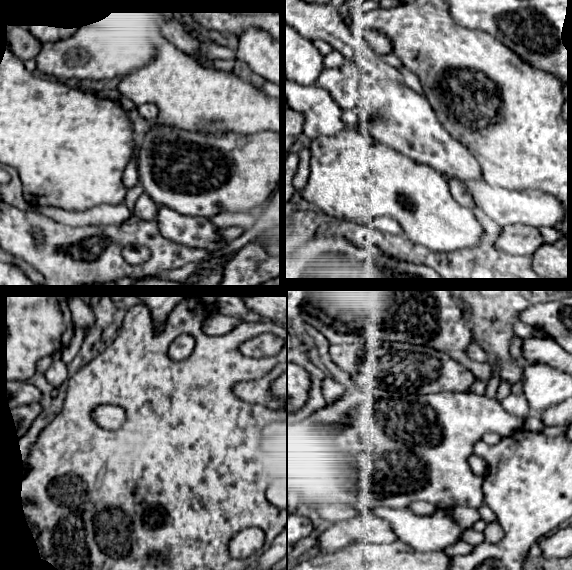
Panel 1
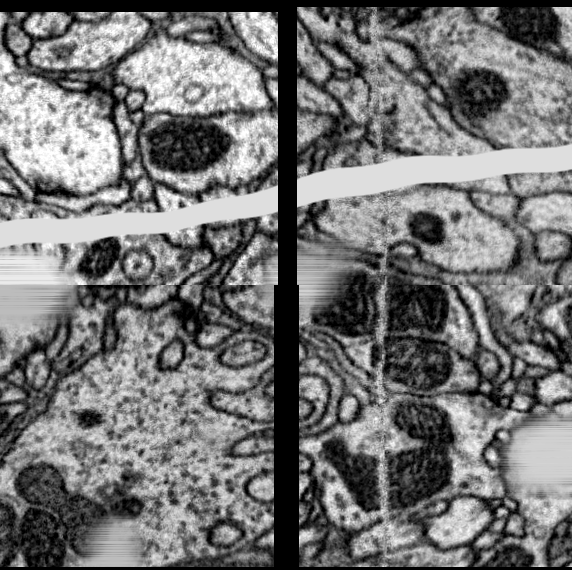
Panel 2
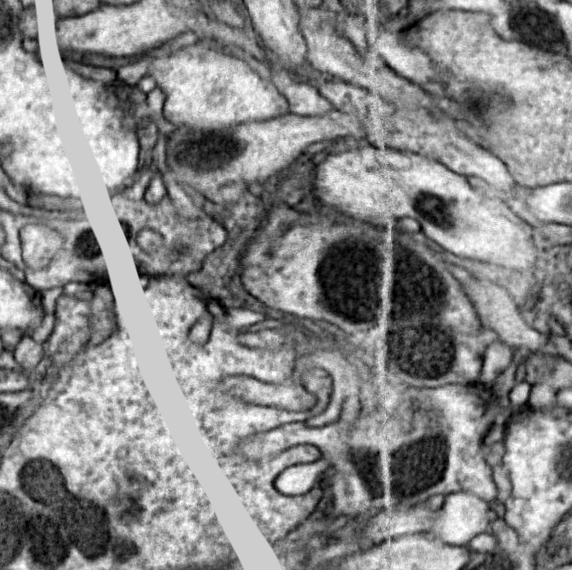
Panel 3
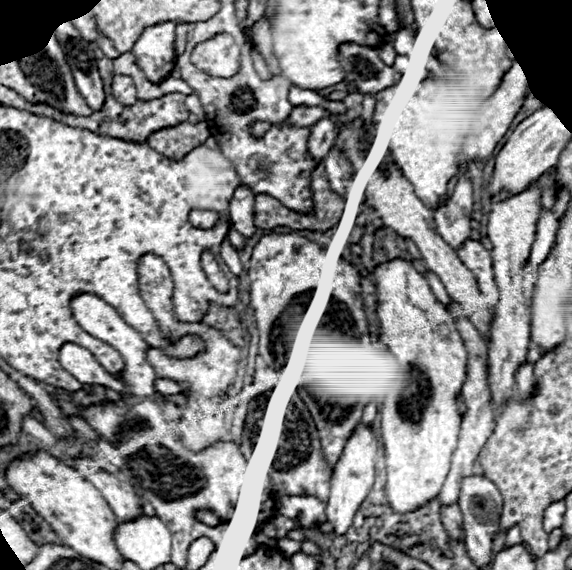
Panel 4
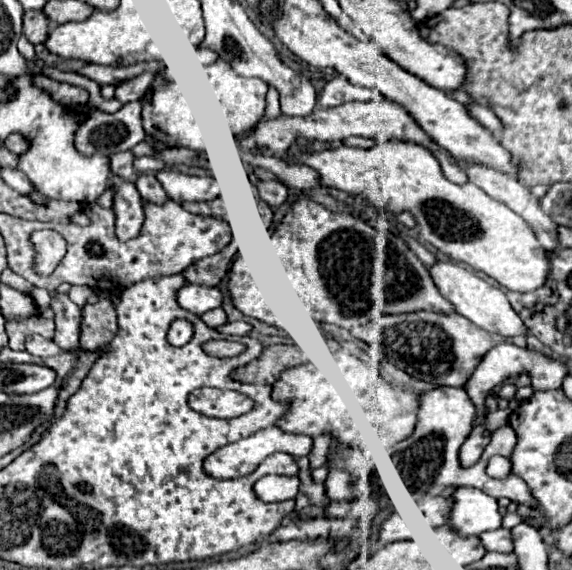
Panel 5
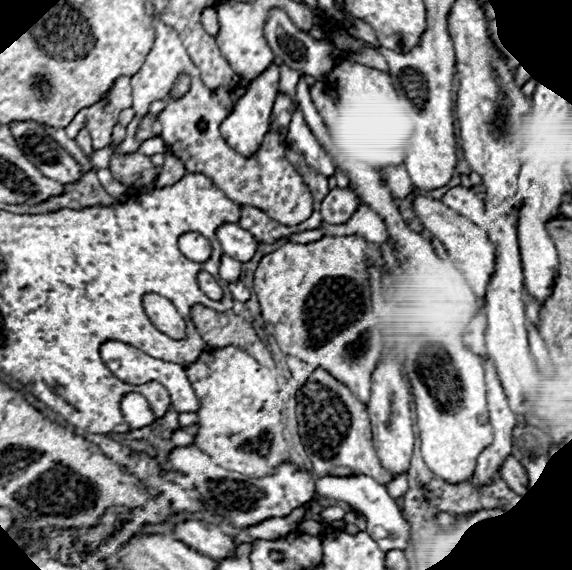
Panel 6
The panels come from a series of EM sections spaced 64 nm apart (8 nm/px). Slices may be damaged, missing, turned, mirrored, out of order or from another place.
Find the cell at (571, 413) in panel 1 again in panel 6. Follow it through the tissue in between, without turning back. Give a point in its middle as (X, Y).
(397, 564)

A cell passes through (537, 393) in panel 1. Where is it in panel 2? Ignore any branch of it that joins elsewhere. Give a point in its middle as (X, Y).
(556, 387)

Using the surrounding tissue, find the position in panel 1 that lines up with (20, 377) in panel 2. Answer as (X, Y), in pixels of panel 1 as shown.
(43, 377)

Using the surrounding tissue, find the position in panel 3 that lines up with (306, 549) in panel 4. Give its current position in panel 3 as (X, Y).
(533, 380)

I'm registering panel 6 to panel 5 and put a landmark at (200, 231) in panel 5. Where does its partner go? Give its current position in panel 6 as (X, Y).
(285, 192)

